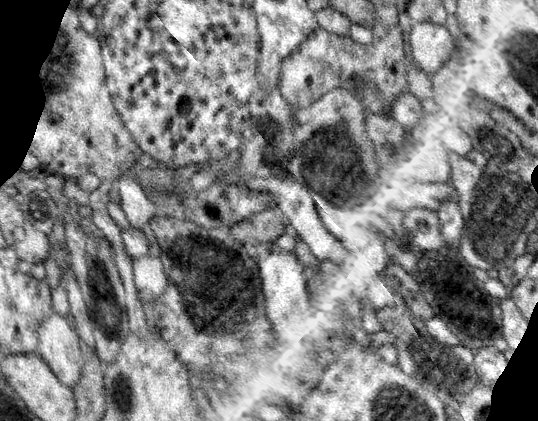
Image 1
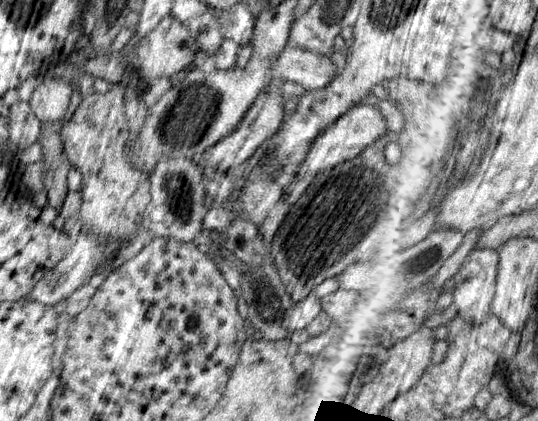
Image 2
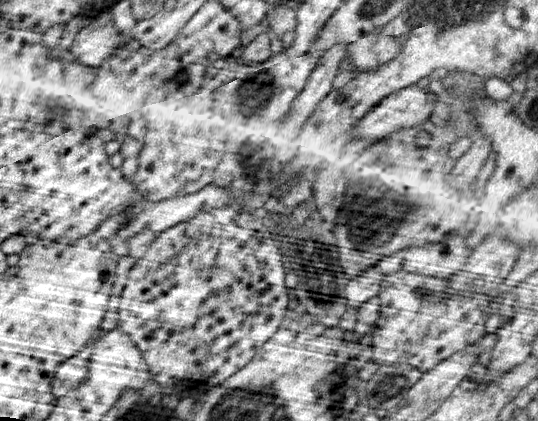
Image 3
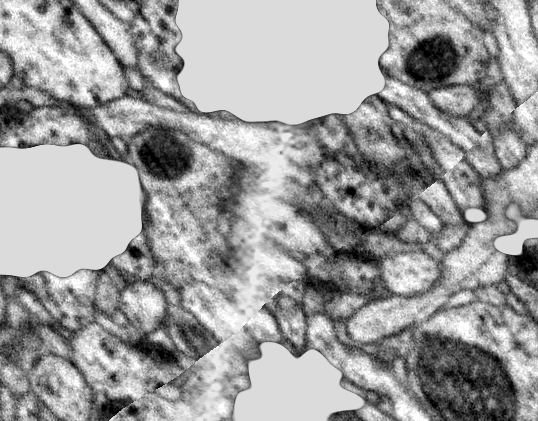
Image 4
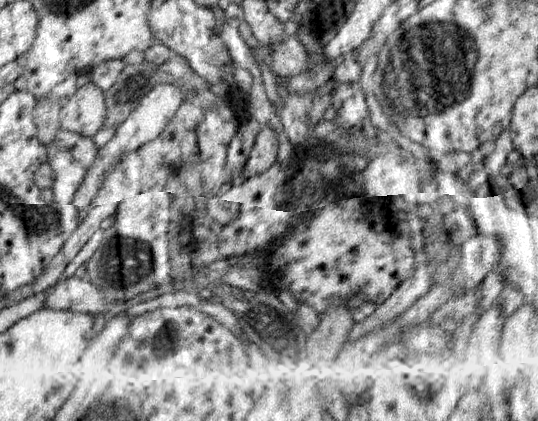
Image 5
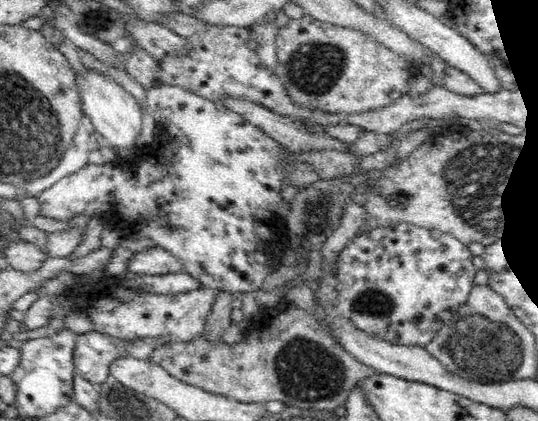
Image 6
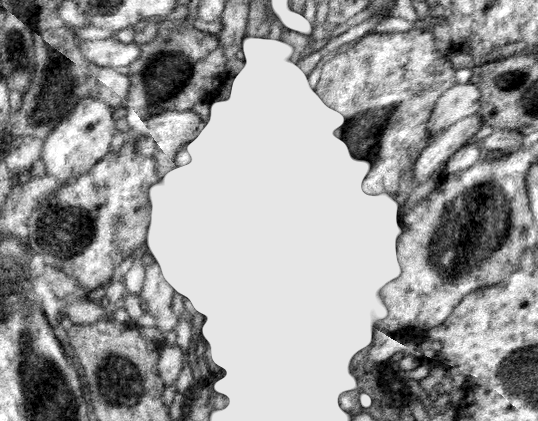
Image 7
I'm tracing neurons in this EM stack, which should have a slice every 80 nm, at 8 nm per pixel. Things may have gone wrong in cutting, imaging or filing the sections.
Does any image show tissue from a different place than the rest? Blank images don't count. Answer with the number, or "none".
7

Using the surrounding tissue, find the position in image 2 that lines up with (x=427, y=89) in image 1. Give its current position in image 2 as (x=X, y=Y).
(x=86, y=83)

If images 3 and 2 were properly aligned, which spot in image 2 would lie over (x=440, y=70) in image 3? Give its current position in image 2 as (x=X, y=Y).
(x=387, y=82)

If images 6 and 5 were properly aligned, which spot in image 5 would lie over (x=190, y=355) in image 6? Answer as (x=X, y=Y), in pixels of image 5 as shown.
(x=160, y=169)

